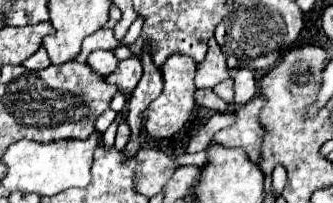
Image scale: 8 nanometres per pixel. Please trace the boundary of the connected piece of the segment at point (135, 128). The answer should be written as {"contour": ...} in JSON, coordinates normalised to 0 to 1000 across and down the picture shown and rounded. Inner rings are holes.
{"contour":[[[444,222],[426,232],[420,300],[426,300],[426,330],[432,330],[432,369],[426,369],[420,409],[408,419],[408,438],[396,448],[390,507],[384,507],[384,616],[396,626],[396,685],[378,714],[378,744],[414,744],[414,724],[420,724],[414,714],[414,665],[420,665],[420,616],[426,616],[432,547],[462,498],[462,478],[474,478],[480,448],[486,448],[486,360],[462,320]]]}

